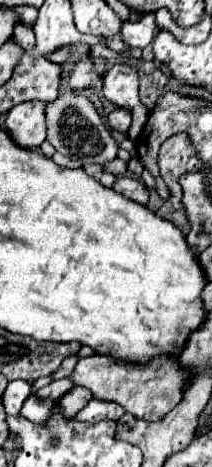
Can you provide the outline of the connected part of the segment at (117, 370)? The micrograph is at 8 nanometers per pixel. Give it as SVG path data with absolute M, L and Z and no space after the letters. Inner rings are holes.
M96 353L90 357L80 357L68 379L72 379L74 385L88 387L92 391L94 399L114 401L114 403L122 405L128 413L136 415L138 419L156 421L156 419L162 419L166 413L170 413L174 409L174 405L180 401L188 375L184 371L180 371L178 361L170 359L170 357L166 357L166 359L158 357L142 369L134 363L120 363L106 355Z

